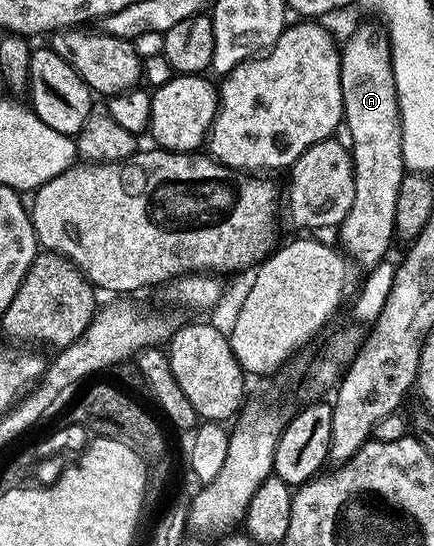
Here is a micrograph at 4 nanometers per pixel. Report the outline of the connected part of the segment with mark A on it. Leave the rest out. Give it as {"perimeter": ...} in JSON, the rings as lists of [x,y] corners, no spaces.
{"perimeter":[[[363,27],[351,35],[351,40],[341,47],[340,65],[341,89],[344,95],[345,131],[351,134],[350,150],[353,152],[353,174],[355,177],[355,198],[349,217],[345,217],[343,226],[337,235],[343,242],[342,250],[352,260],[359,259],[363,267],[375,267],[387,255],[391,247],[391,238],[396,238],[395,218],[397,217],[397,197],[405,168],[402,155],[402,117],[398,105],[398,93],[394,83],[394,69],[391,65],[391,44],[388,36],[375,27]]]}

